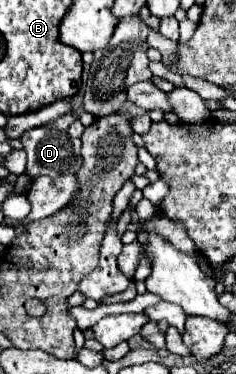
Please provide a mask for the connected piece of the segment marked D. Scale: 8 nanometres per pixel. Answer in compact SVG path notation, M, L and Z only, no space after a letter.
M33 128L21 136L23 150L27 152L27 176L61 176L63 172L79 172L81 140L65 132L49 132L47 128Z

